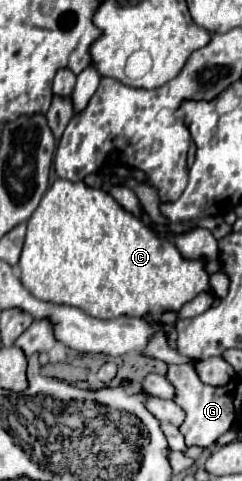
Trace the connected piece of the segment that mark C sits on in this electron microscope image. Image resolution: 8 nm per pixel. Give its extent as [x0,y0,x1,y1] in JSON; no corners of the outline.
[19,178,213,318]

